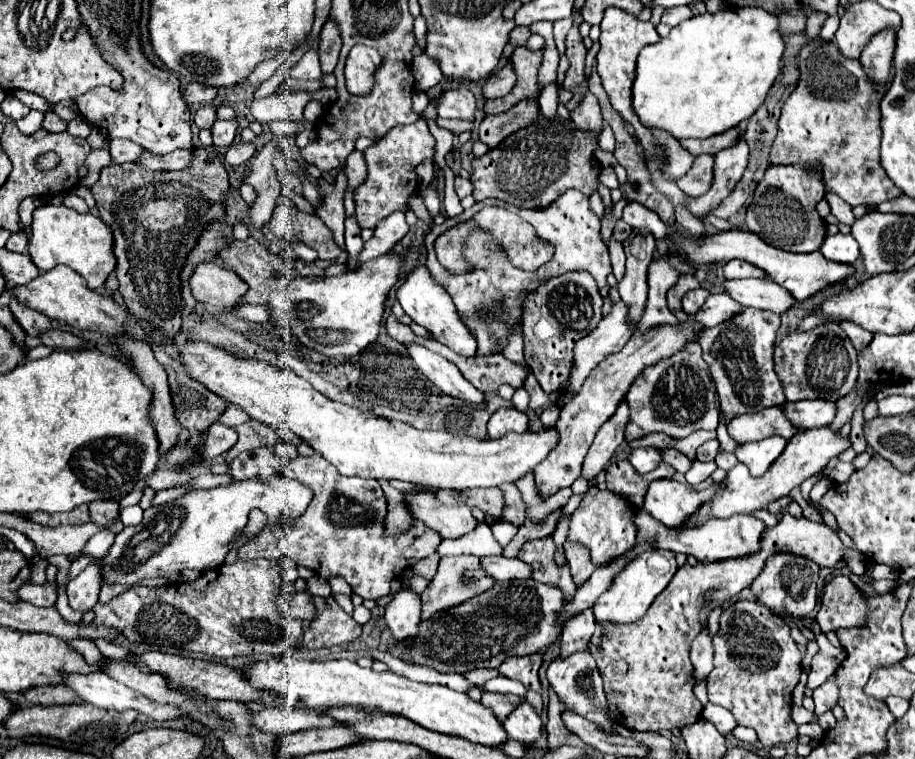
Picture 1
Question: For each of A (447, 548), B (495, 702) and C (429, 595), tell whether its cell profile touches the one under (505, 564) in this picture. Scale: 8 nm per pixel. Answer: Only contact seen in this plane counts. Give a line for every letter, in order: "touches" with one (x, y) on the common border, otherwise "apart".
A: touches (490, 554)
B: apart
C: touches (486, 573)

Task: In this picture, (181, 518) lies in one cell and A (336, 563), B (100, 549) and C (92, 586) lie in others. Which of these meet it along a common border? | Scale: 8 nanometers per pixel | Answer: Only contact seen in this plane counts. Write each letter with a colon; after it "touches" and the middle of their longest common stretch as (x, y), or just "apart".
A: touches (304, 510)
B: touches (110, 546)
C: touches (101, 570)

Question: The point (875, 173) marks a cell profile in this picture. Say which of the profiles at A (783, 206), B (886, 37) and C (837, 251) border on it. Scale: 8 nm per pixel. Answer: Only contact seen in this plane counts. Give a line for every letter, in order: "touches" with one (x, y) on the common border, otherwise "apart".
A: touches (808, 165)
B: touches (869, 76)
C: apart

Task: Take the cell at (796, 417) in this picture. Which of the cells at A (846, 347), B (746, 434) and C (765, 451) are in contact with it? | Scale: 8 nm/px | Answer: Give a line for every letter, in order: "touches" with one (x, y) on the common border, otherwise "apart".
A: touches (812, 399)
B: touches (788, 418)
C: apart

